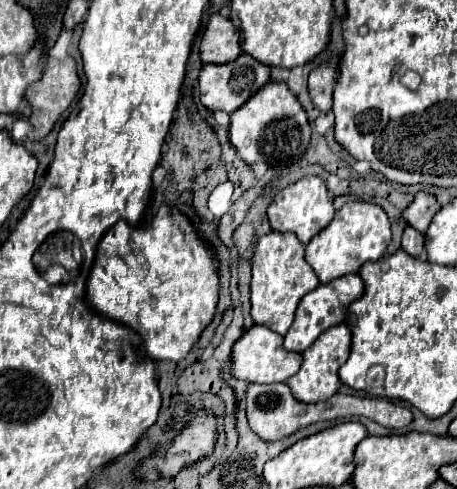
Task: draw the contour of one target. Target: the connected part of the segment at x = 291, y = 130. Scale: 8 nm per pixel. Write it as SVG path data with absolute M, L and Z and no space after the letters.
M270 80L262 90L250 96L236 112L230 114L230 142L246 164L266 162L268 166L290 166L298 162L310 144L310 124L298 98L286 82Z

